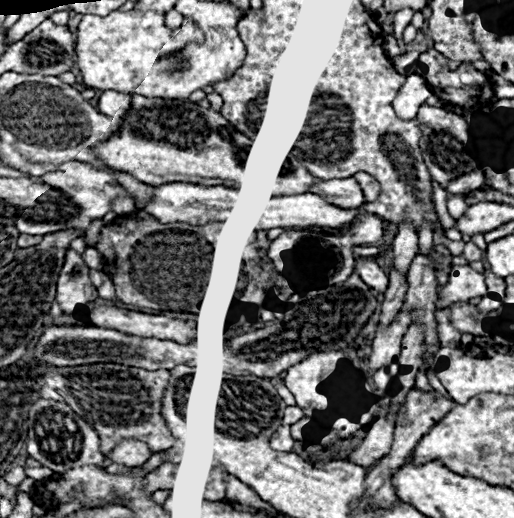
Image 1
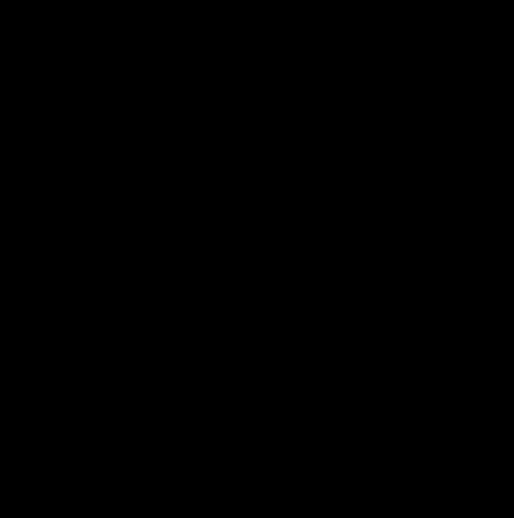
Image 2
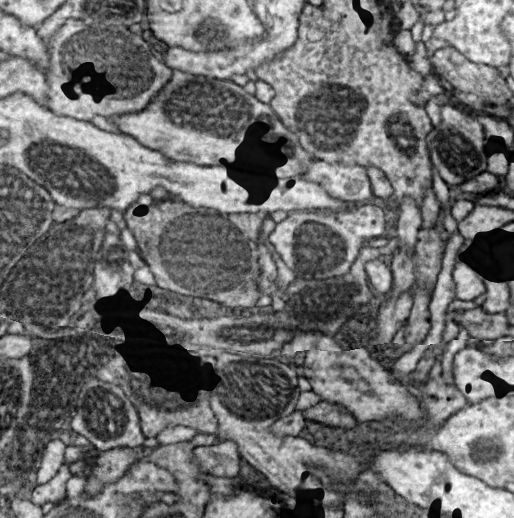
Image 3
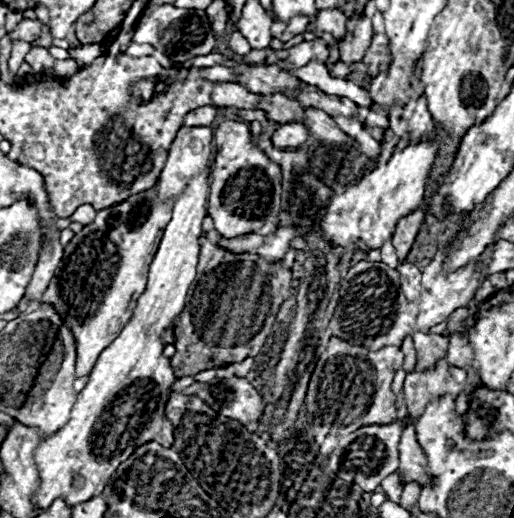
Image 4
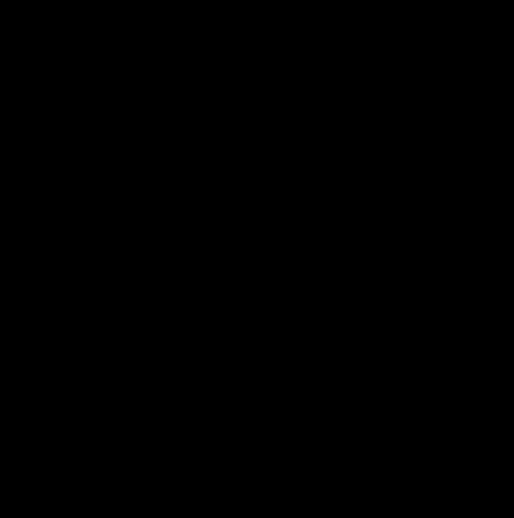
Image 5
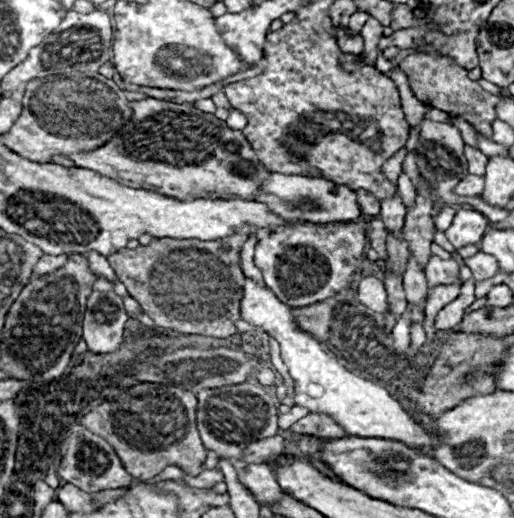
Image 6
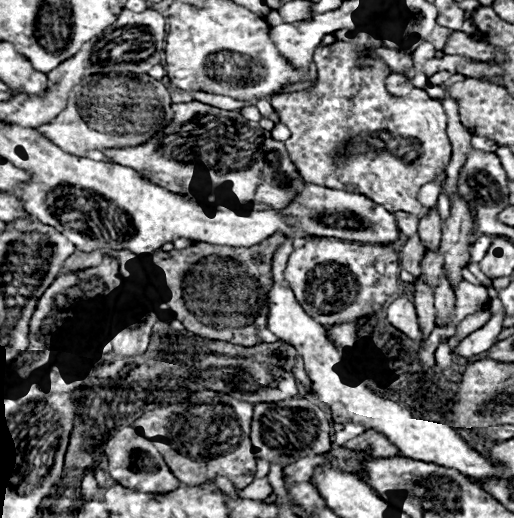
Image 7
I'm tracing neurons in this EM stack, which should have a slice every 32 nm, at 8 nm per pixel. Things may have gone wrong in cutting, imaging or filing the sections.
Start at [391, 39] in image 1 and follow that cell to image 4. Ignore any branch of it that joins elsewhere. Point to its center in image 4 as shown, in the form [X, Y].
[65, 68]

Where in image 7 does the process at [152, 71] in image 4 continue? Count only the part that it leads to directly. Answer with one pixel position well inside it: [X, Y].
[349, 134]

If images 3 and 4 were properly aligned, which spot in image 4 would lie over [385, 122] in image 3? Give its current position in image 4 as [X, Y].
[137, 101]

